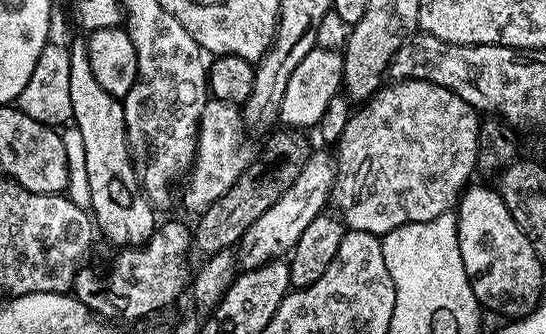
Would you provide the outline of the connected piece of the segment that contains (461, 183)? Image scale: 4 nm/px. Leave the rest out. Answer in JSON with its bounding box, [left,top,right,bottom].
[330,80,481,238]

